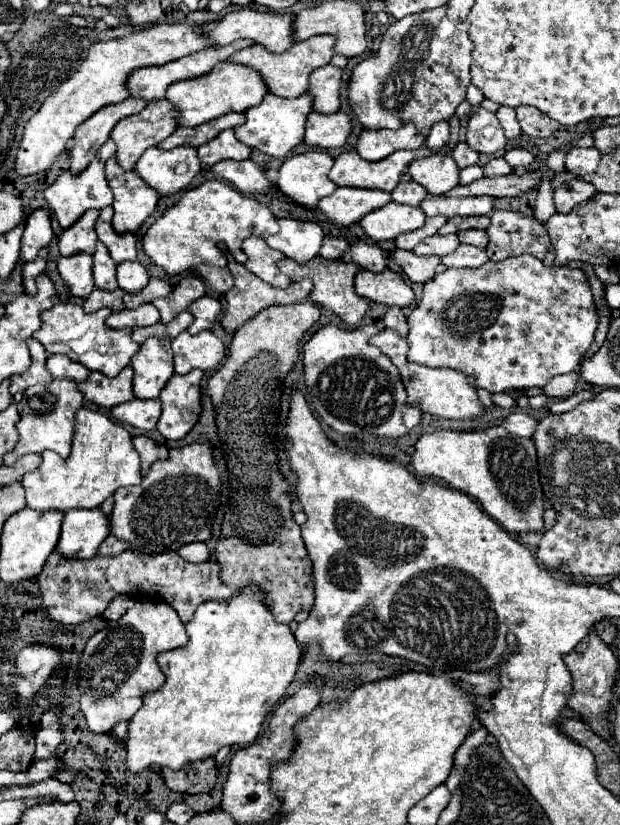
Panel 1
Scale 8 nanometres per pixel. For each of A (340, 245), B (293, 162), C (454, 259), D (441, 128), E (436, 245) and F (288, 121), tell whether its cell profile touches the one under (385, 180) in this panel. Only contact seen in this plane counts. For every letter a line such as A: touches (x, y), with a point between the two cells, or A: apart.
A: apart
B: touches (329, 176)
C: apart
D: touches (428, 147)
E: apart
F: apart

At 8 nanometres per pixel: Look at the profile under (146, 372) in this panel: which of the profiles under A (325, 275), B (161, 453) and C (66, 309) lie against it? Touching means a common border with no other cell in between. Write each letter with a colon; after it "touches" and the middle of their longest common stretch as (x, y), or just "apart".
A: apart
B: apart
C: touches (133, 355)

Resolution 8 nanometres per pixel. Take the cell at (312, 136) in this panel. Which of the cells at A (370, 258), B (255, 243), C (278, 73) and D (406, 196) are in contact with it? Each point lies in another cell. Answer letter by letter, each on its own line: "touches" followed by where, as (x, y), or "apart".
A: apart
B: apart
C: apart
D: apart

